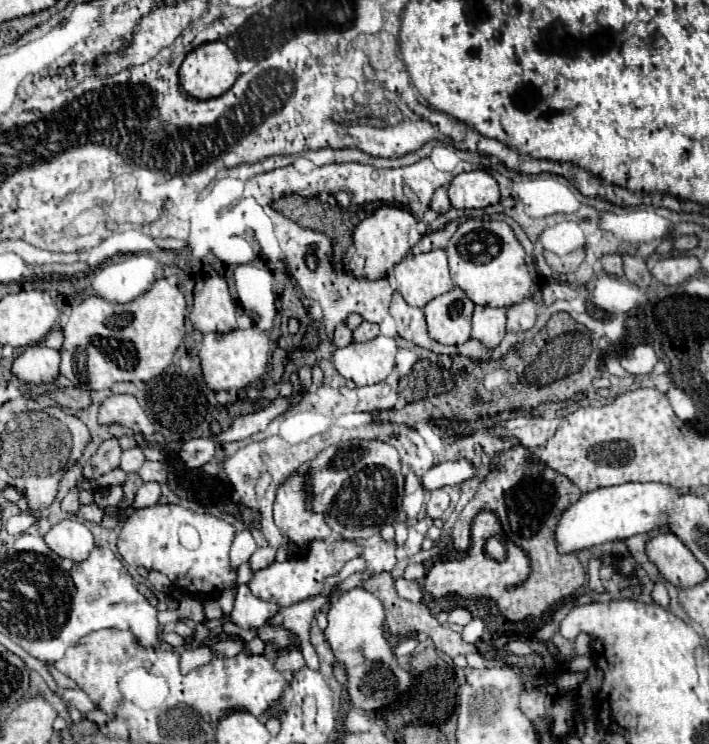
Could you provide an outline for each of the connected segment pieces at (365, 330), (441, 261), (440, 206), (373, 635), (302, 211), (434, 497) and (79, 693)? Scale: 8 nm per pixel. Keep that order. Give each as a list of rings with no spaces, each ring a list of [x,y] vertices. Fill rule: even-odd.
[[[362,321],[362,323],[360,323],[360,327],[356,327],[356,329],[354,329],[354,333],[352,333],[352,341],[354,341],[354,343],[364,343],[364,341],[374,339],[378,333],[380,333],[380,329],[378,329],[378,325],[376,325],[376,323]]]
[[[434,249],[420,255],[406,255],[394,267],[396,291],[412,307],[424,307],[430,299],[454,287],[444,249]]]
[[[438,187],[438,189],[436,189],[436,193],[432,195],[430,207],[432,207],[436,213],[444,213],[444,211],[450,209],[450,199],[448,199],[446,187]]]
[[[354,587],[338,597],[328,611],[328,627],[324,631],[334,657],[348,671],[348,691],[352,703],[366,711],[368,715],[380,709],[390,707],[396,697],[410,687],[410,675],[406,669],[398,667],[392,657],[390,645],[384,639],[384,607],[382,603],[368,593],[364,587]]]
[[[284,195],[272,203],[276,211],[296,221],[298,225],[314,231],[328,233],[334,241],[334,263],[340,267],[344,263],[344,255],[350,247],[352,233],[358,221],[364,217],[364,211],[358,207],[358,213],[338,213],[330,211],[328,205],[322,205],[318,197],[302,197],[302,195]]]
[[[434,489],[434,491],[430,491],[430,501],[428,501],[426,513],[432,519],[442,517],[442,513],[448,509],[448,505],[450,505],[450,499],[448,499],[446,491],[444,489]]]
[[[66,689],[66,691],[62,693],[62,697],[64,697],[64,701],[66,701],[68,705],[76,707],[82,715],[86,715],[86,713],[98,709],[96,701],[92,701],[82,689]]]

